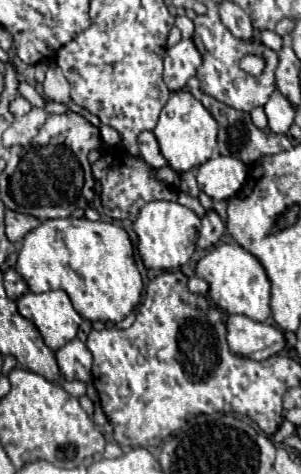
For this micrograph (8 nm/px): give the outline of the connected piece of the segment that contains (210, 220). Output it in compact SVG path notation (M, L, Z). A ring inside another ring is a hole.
M207 212L207 216L203 218L203 226L201 226L201 234L199 234L197 246L205 248L205 250L213 248L221 240L223 232L225 232L225 224L217 216L217 212Z

